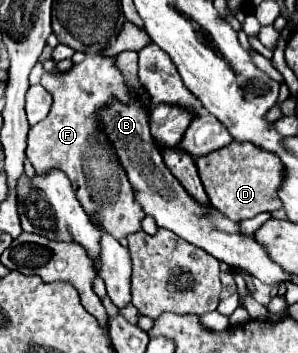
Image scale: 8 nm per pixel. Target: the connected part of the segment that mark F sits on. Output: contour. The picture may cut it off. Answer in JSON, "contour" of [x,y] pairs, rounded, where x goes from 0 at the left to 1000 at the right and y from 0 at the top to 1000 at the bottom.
{"contour":[[[322,153],[322,159],[295,159],[275,181],[255,181],[242,198],[215,204],[215,215],[208,215],[208,221],[188,221],[188,215],[174,215],[174,210],[161,210],[161,261],[174,266],[181,295],[174,295],[174,306],[168,306],[168,323],[161,323],[141,346],[128,346],[121,357],[107,357],[107,363],[101,363],[101,380],[94,380],[94,419],[87,419],[87,442],[94,442],[94,453],[107,459],[107,470],[121,476],[121,487],[161,487],[168,476],[215,482],[215,493],[228,493],[228,504],[242,510],[242,533],[255,538],[255,555],[268,561],[268,578],[282,584],[289,606],[302,606],[302,623],[309,623],[309,612],[329,612],[329,623],[342,629],[342,640],[349,640],[349,646],[356,646],[356,652],[362,652],[362,657],[369,657],[389,680],[409,680],[409,674],[423,674],[423,669],[430,669],[430,663],[443,663],[443,657],[463,657],[463,652],[470,652],[470,623],[477,623],[490,606],[483,606],[483,601],[477,601],[477,589],[450,572],[450,544],[443,544],[443,527],[436,527],[436,516],[430,516],[430,504],[423,504],[423,487],[416,487],[416,476],[403,470],[396,442],[389,442],[389,431],[383,431],[376,408],[356,397],[349,374],[336,368],[336,357],[329,357],[329,346],[322,346],[322,334],[315,334],[315,317],[329,312],[329,300],[342,300],[349,289],[362,289],[376,266],[383,266],[396,283],[430,289],[430,249],[416,244],[416,221],[409,221],[409,210],[389,198],[389,187],[383,187],[376,164],[356,164],[356,159]]]}

